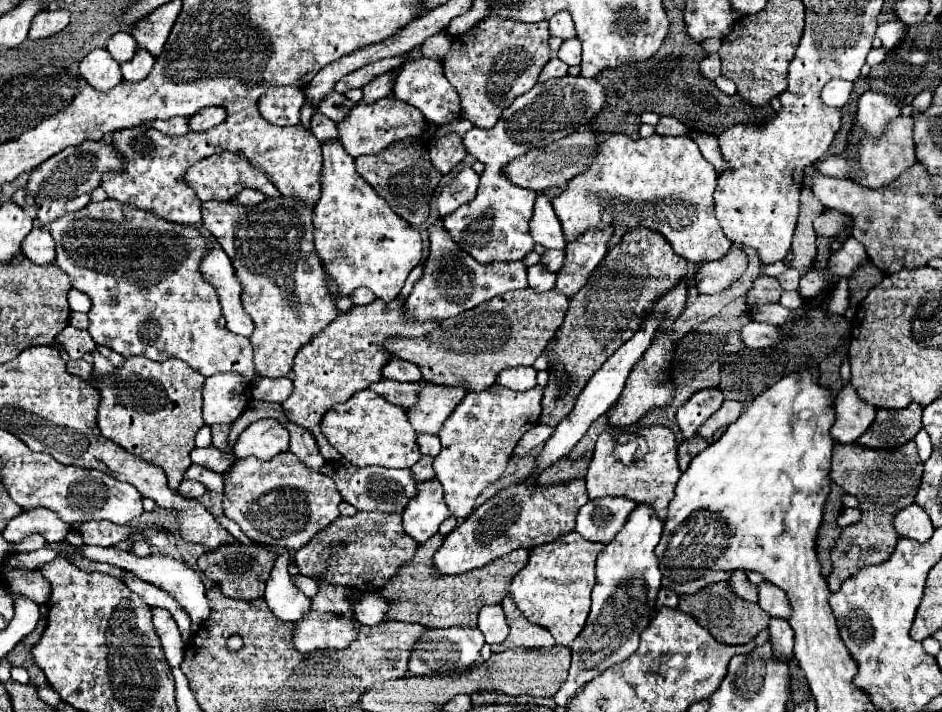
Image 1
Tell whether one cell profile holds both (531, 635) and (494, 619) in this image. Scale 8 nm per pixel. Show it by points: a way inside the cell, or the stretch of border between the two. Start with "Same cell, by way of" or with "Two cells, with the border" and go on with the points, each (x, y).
Two cells, with the border (492, 645), (501, 644), (502, 642), (504, 642), (504, 640), (506, 640), (509, 634), (509, 626), (506, 622), (506, 615), (504, 614), (501, 605)

